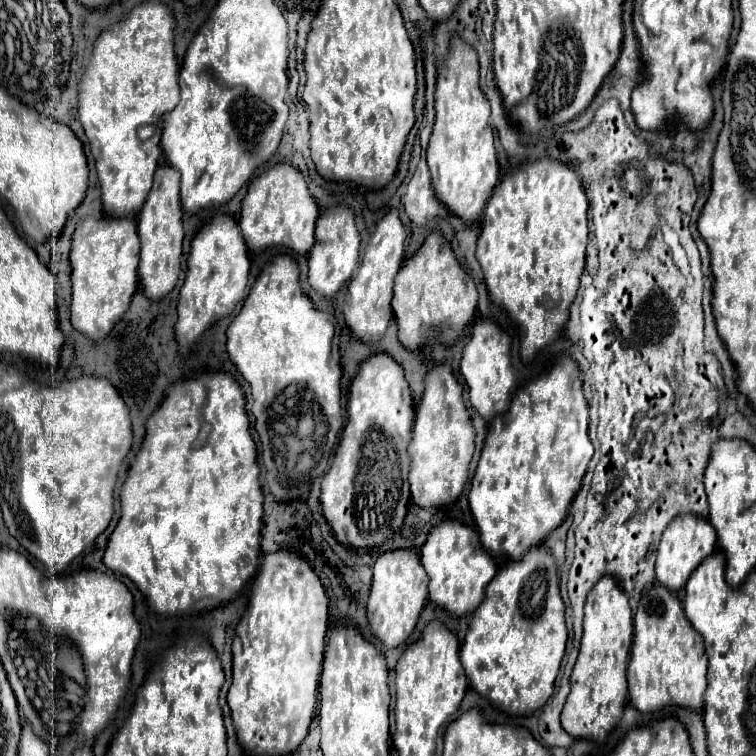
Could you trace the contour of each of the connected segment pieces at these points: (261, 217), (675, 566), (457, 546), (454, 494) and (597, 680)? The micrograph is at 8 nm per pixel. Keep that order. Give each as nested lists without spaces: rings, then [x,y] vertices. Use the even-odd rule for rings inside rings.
[[[277,164],[249,184],[241,206],[239,228],[251,252],[263,252],[271,246],[285,246],[299,254],[307,254],[315,242],[317,216],[319,206],[309,194],[301,172],[291,164]]]
[[[681,516],[675,518],[663,532],[659,548],[657,548],[657,562],[655,562],[655,574],[657,582],[665,586],[669,592],[679,592],[685,588],[691,572],[715,552],[717,544],[717,532],[713,526],[709,526],[707,518],[697,518],[697,516]]]
[[[445,520],[431,530],[421,548],[421,564],[429,574],[429,600],[457,618],[471,614],[483,602],[485,588],[497,572],[493,558],[479,542],[477,530],[457,520]]]
[[[449,364],[435,366],[425,378],[425,392],[417,404],[413,440],[409,444],[409,454],[413,458],[409,470],[411,496],[421,508],[453,504],[469,478],[469,462],[473,456],[475,430],[471,426],[469,412],[463,402],[463,388],[451,374]]]
[[[601,578],[585,602],[583,638],[579,656],[571,674],[571,692],[561,712],[561,724],[567,734],[583,740],[605,742],[619,724],[627,702],[627,662],[633,644],[633,612],[625,592],[613,578]]]

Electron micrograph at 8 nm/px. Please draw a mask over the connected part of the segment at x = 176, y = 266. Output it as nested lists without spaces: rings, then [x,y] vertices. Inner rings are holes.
[[[161,164],[155,172],[155,182],[145,200],[137,232],[141,238],[141,260],[139,260],[139,278],[141,288],[149,300],[165,298],[177,284],[181,272],[183,256],[183,224],[181,224],[181,200],[179,200],[179,174],[169,164]]]

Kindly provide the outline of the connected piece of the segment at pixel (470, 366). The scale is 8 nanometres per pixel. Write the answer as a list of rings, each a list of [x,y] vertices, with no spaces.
[[[477,320],[473,324],[473,336],[463,350],[459,368],[469,386],[469,400],[483,420],[491,420],[493,416],[505,414],[509,410],[511,392],[515,384],[515,376],[513,376],[511,360],[509,360],[509,348],[511,348],[509,336],[503,334],[495,322]]]

